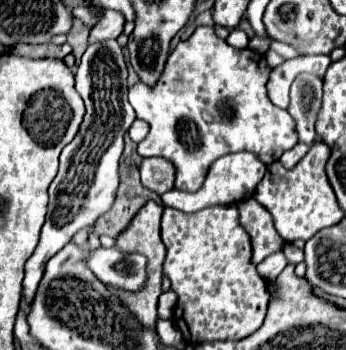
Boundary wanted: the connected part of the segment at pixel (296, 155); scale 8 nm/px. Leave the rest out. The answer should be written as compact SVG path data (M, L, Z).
M299 143L299 145L295 145L291 151L285 151L283 155L281 155L281 165L285 167L285 169L293 169L303 157L305 157L305 153L309 151L309 145L303 145L303 143Z

